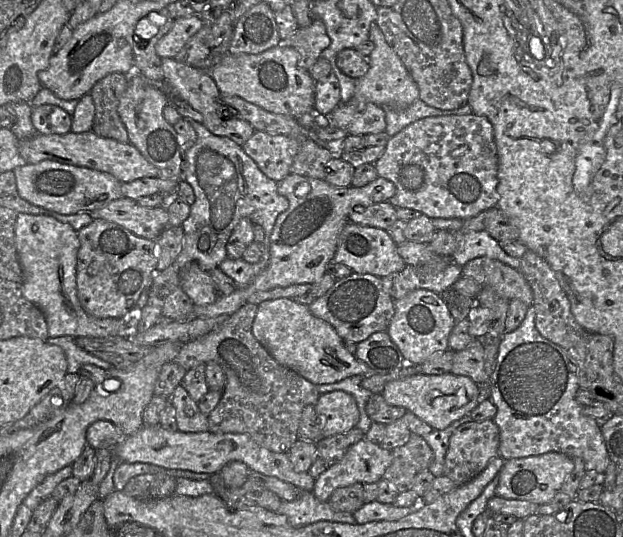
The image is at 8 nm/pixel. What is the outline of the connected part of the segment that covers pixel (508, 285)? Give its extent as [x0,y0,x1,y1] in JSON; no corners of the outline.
[462,257,533,307]

